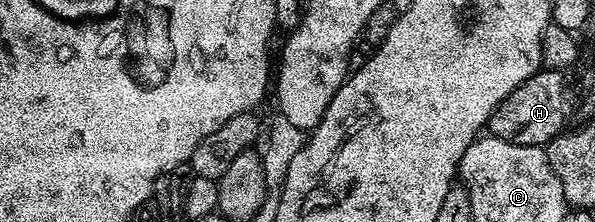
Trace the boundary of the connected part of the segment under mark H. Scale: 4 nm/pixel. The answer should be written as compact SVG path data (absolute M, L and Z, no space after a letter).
M547 70L526 78L526 82L522 82L522 86L518 86L518 90L514 90L514 94L505 98L494 114L490 114L487 131L518 146L546 146L569 127L568 119L576 108L576 96L568 85L568 78L563 72Z

